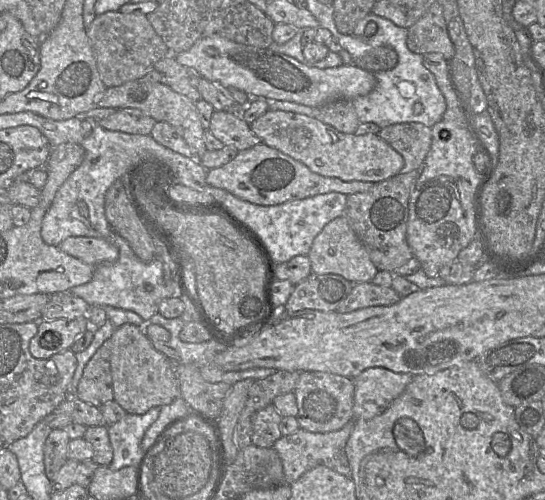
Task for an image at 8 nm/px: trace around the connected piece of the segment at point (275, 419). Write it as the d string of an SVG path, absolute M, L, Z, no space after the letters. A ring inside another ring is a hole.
M272 404L257 411L252 417L252 444L262 448L272 448L282 436L281 420L282 415Z

